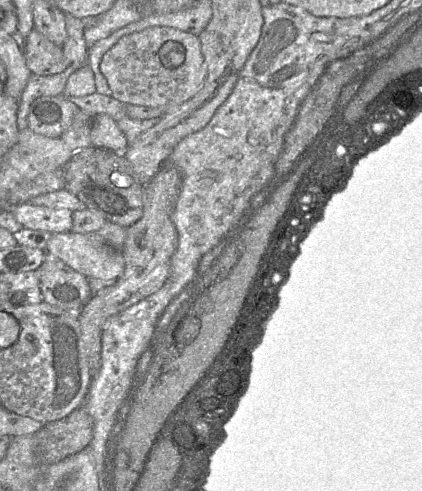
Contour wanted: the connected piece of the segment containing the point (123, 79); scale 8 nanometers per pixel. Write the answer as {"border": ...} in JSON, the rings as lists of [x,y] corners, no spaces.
{"border":[[[155,26],[122,37],[100,63],[110,96],[123,104],[166,111],[178,106],[202,88],[206,70],[201,43],[196,35],[172,27]]]}

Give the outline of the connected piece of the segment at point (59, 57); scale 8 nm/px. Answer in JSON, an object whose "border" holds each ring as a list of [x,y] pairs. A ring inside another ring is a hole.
{"border":[[[36,29],[27,37],[25,58],[33,75],[54,75],[63,72],[69,66],[63,46],[54,44]]]}

